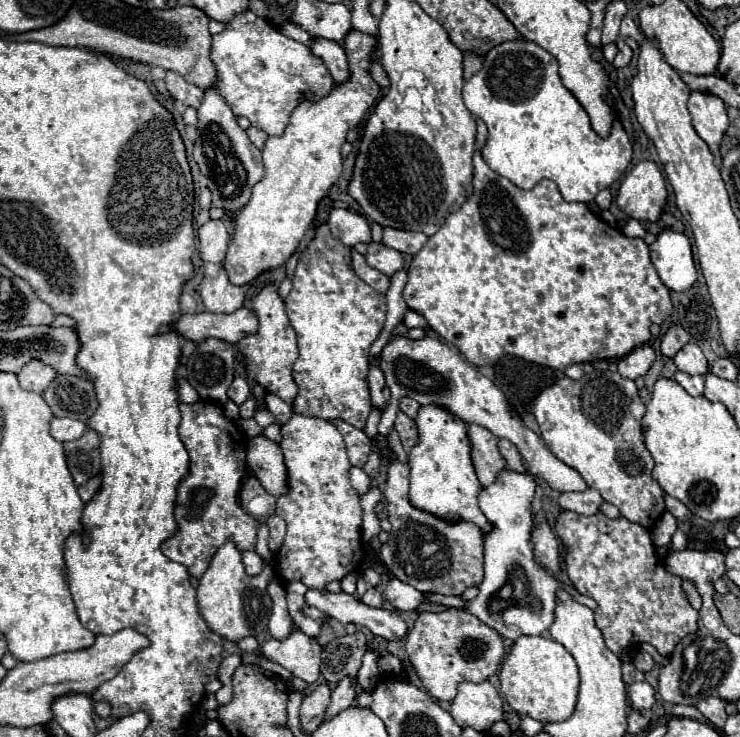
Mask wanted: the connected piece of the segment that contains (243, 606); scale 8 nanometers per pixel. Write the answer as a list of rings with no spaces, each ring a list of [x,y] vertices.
[[[232,542],[220,546],[198,584],[196,600],[208,628],[230,642],[264,634],[268,630],[268,618],[272,612],[272,598],[266,592],[272,574],[272,570],[264,570],[258,576],[248,576],[240,558],[240,550]]]

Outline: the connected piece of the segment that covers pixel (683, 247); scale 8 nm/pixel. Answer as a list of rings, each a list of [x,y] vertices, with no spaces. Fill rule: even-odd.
[[[664,230],[650,246],[650,260],[660,280],[674,292],[684,292],[696,282],[690,240],[674,230]]]

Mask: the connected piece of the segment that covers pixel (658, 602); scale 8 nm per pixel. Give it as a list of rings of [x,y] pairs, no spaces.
[[[562,510],[554,522],[554,532],[566,550],[566,574],[574,588],[596,600],[596,626],[602,638],[618,658],[624,652],[638,650],[640,644],[652,644],[662,656],[670,658],[676,644],[688,634],[698,632],[698,610],[690,606],[682,590],[684,580],[668,574],[656,554],[650,532],[628,522],[624,516],[612,520],[608,516],[580,516]]]

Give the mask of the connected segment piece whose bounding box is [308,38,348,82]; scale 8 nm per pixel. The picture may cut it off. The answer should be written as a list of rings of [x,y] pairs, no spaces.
[[[316,38],[308,48],[316,58],[320,58],[326,64],[336,82],[344,82],[348,78],[348,60],[338,42]]]

